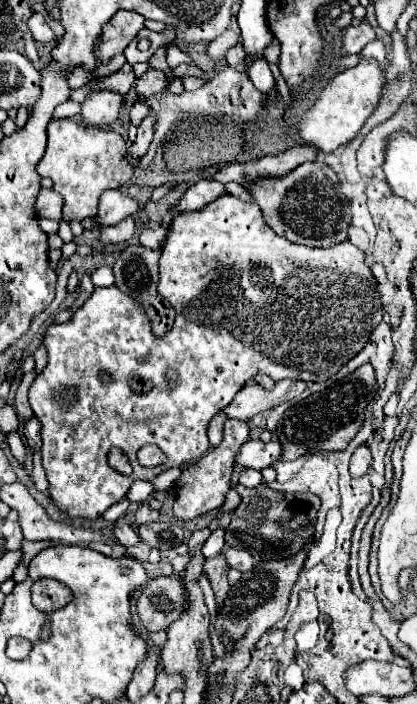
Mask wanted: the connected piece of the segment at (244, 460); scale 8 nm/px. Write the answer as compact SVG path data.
M249 440L247 444L243 444L243 448L237 454L237 462L245 468L253 468L253 470L263 470L273 466L275 462L279 462L283 454L283 446L273 440L269 444L261 442L261 440Z

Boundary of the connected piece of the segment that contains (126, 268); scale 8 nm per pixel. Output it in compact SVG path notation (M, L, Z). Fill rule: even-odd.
M127 246L123 252L121 252L121 258L117 258L115 266L113 266L113 274L115 274L115 286L119 290L123 290L125 294L133 296L145 310L147 318L151 320L151 326L153 326L153 332L157 336L163 336L171 324L173 324L173 318L175 318L175 310L171 308L171 304L167 300L163 300L157 292L157 284L159 284L159 270L157 270L157 262L159 262L159 252L155 250L149 250L145 246Z

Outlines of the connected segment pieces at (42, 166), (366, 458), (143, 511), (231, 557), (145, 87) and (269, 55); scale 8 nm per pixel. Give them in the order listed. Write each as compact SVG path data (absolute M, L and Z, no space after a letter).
M51 120L47 150L37 164L41 178L53 180L53 190L63 196L63 220L83 220L97 214L97 200L105 190L123 188L133 178L127 144L121 134L101 128L85 128L73 120Z
M363 444L363 446L359 446L357 450L355 450L355 454L351 456L351 476L353 478L361 478L361 476L365 476L369 470L371 470L371 450Z
M147 504L139 508L139 512L135 514L135 522L141 526L141 524L149 524L149 522L159 522L159 512L157 510L151 510Z
M227 548L225 558L227 558L227 564L231 568L237 568L239 572L251 572L251 568L255 564L255 558L243 548Z
M147 70L141 78L137 78L135 94L137 94L137 98L147 98L147 96L153 96L153 94L165 90L167 86L169 86L169 80L161 70Z
M276 38L265 48L263 55L268 62L279 65L280 44Z

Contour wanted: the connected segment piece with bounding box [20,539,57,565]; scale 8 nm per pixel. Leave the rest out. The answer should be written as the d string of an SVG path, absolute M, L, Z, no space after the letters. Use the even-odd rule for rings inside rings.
M24 539L23 540L23 544L22 544L22 552L23 552L23 556L22 556L22 560L20 562L20 564L26 564L28 565L30 563L30 561L39 553L41 552L41 550L49 547L49 546L54 546L57 543L53 542L53 541L39 541L39 542L35 542L35 541L29 541Z

